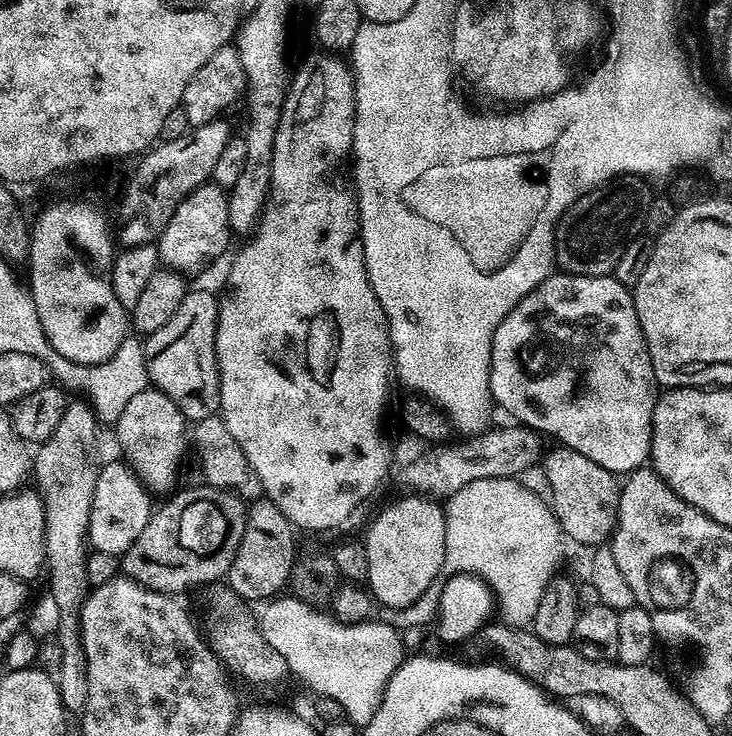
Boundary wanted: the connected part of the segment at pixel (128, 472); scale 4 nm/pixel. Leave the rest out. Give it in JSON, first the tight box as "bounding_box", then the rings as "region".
{"bounding_box":[87,462,154,558],"region":[[[127,462],[119,463],[108,464],[105,468],[103,465],[96,473],[87,535],[87,543],[93,544],[91,547],[95,551],[114,554],[117,558],[123,557],[124,552],[134,546],[134,538],[146,530],[146,522],[154,511],[153,497],[136,471]]]}

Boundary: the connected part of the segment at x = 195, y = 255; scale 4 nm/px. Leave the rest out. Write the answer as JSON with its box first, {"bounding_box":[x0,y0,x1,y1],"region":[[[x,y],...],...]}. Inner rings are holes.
{"bounding_box":[158,182,234,274],"region":[[[215,182],[198,186],[174,210],[174,218],[166,222],[166,230],[162,230],[158,241],[159,259],[169,268],[174,268],[185,274],[200,272],[211,260],[216,260],[228,248],[228,239],[233,239],[234,233],[230,226],[230,210],[228,209],[228,192]]]}

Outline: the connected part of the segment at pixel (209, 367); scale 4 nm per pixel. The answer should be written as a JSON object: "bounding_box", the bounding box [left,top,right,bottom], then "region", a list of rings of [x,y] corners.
{"bounding_box":[143,290,220,422],"region":[[[189,290],[186,298],[182,298],[177,312],[170,317],[170,322],[154,330],[154,334],[150,334],[143,341],[146,370],[151,387],[166,394],[166,398],[170,398],[174,406],[178,406],[178,410],[188,422],[205,420],[220,411],[220,367],[216,361],[216,331],[219,317],[220,300],[217,297],[212,297],[208,292]]]}

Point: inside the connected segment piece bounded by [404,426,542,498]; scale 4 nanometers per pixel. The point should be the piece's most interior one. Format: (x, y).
(497, 453)

